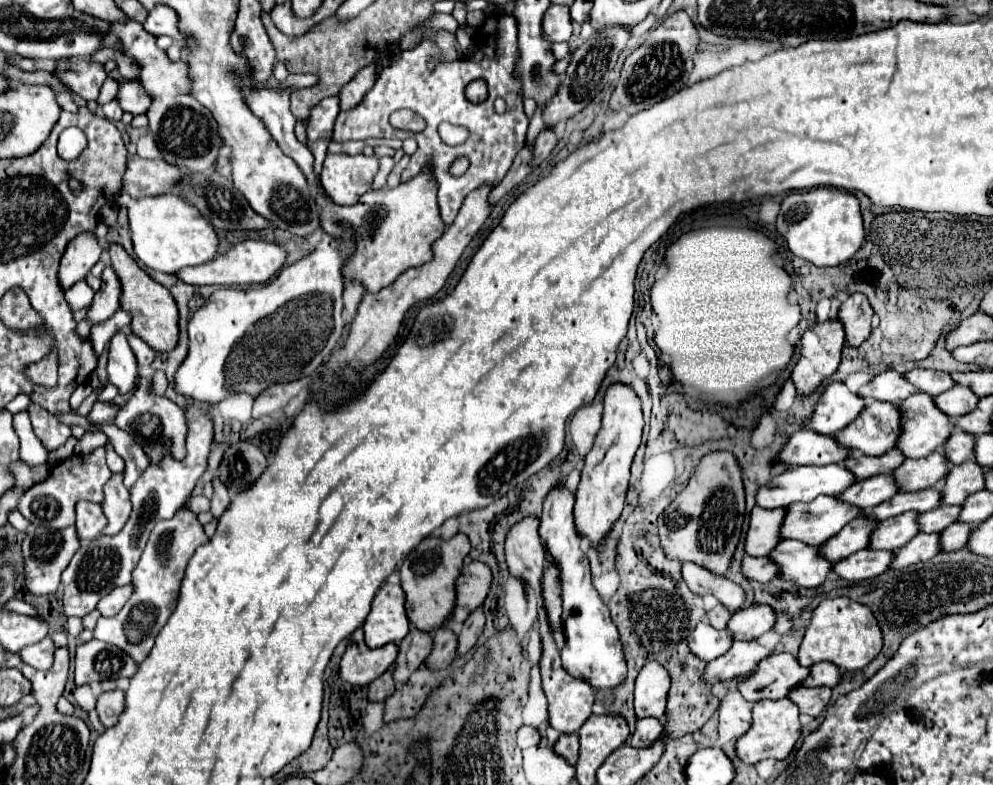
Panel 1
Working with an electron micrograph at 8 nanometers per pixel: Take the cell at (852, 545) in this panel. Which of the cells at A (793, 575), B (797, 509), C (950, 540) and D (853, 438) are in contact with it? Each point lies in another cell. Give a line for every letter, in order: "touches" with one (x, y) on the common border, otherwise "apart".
A: touches (823, 557)
B: touches (840, 529)
C: apart
D: apart

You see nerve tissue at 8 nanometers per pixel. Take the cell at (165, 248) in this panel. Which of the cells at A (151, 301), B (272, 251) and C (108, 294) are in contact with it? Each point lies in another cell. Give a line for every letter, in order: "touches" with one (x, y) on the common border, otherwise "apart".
A: touches (139, 262)
B: touches (196, 265)
C: apart

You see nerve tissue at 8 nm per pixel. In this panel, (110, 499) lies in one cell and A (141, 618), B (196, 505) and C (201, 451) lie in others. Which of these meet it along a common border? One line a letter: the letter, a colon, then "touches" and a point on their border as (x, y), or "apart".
A: apart
B: apart
C: touches (128, 517)

